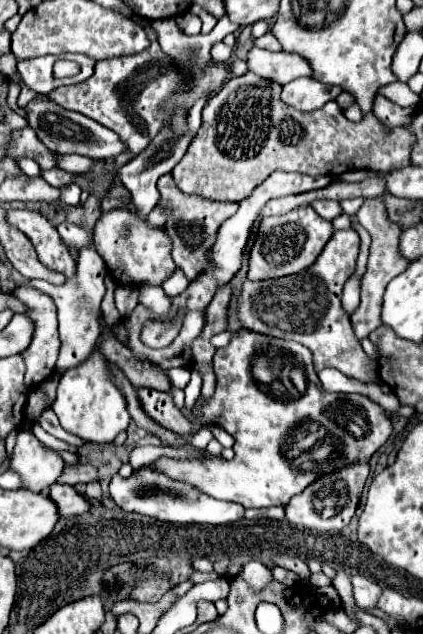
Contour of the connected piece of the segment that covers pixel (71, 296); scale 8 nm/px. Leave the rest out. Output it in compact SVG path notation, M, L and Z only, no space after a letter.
M85 247L79 253L77 269L71 279L67 279L63 285L55 287L47 281L33 279L27 283L27 287L39 289L47 293L55 305L57 305L57 317L59 317L59 339L61 339L61 353L57 359L57 373L65 373L65 369L73 369L87 361L87 357L97 347L97 337L101 333L101 299L105 295L105 263L101 255L97 255L95 247Z

